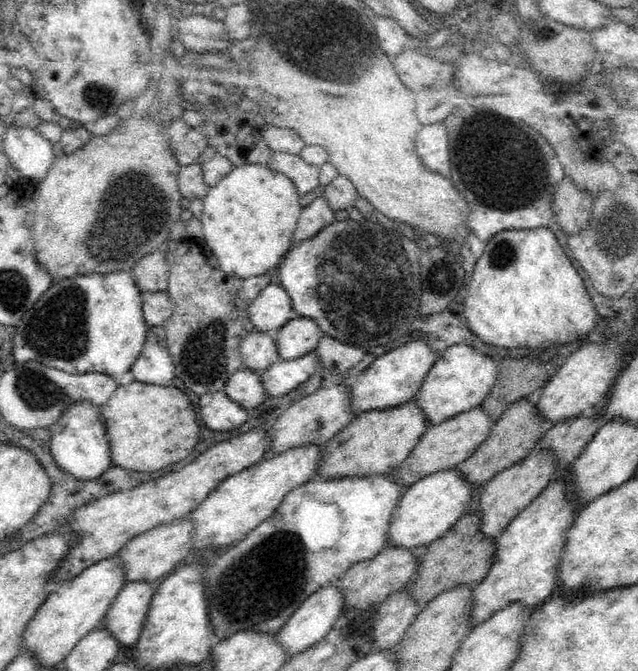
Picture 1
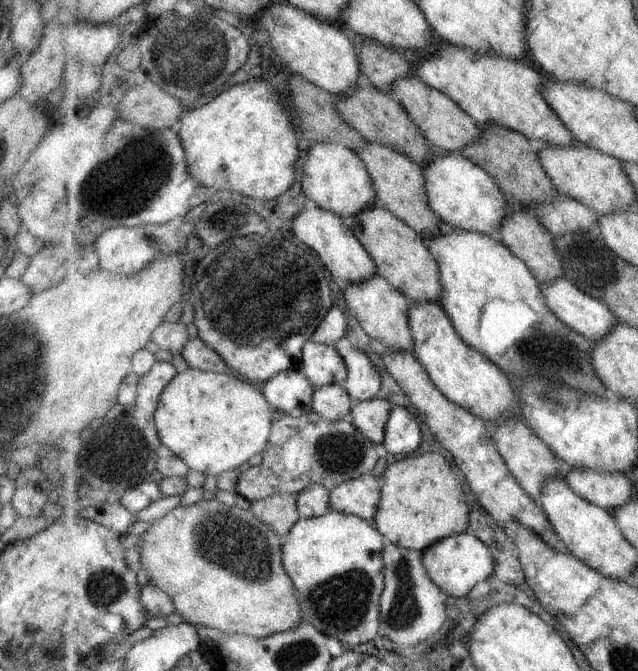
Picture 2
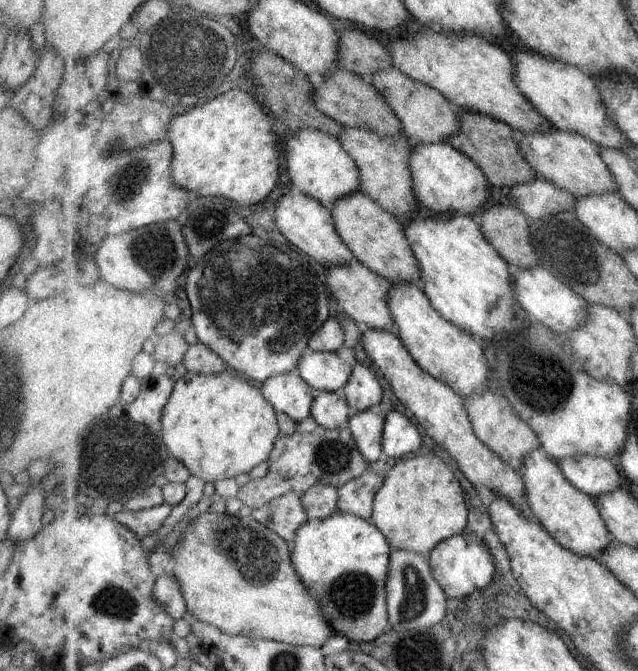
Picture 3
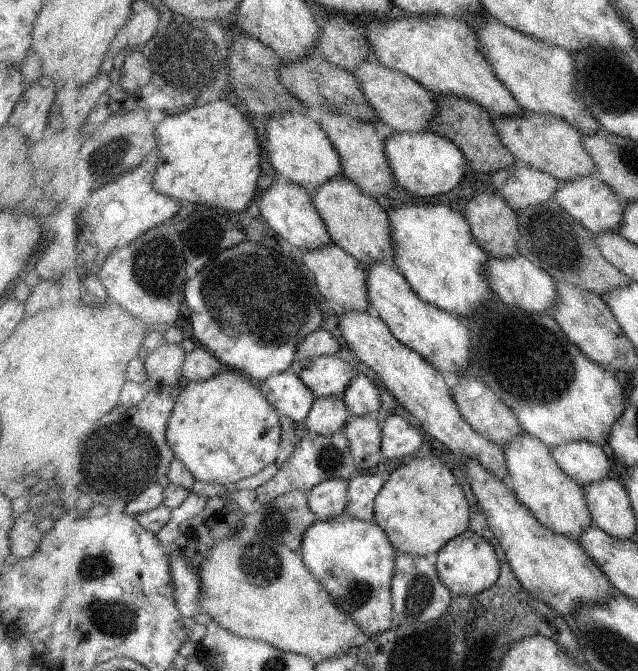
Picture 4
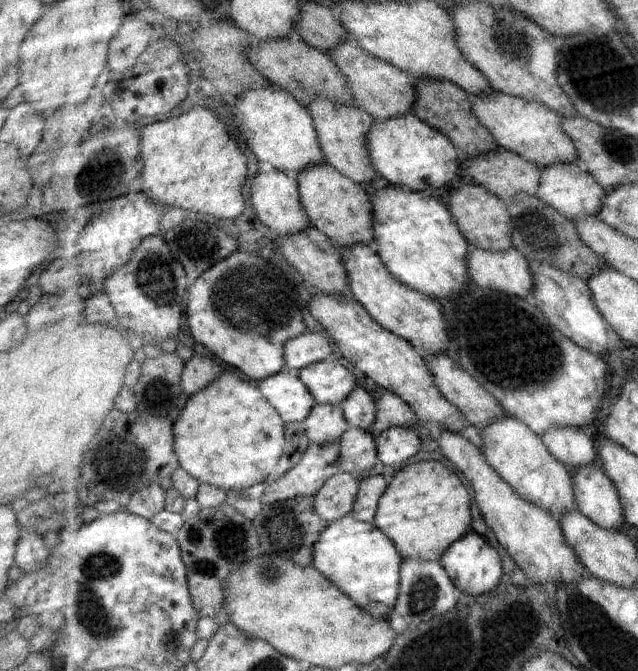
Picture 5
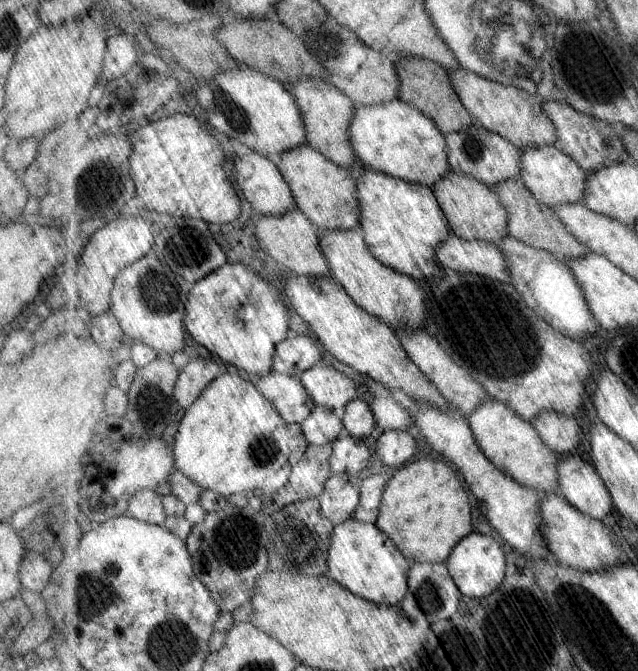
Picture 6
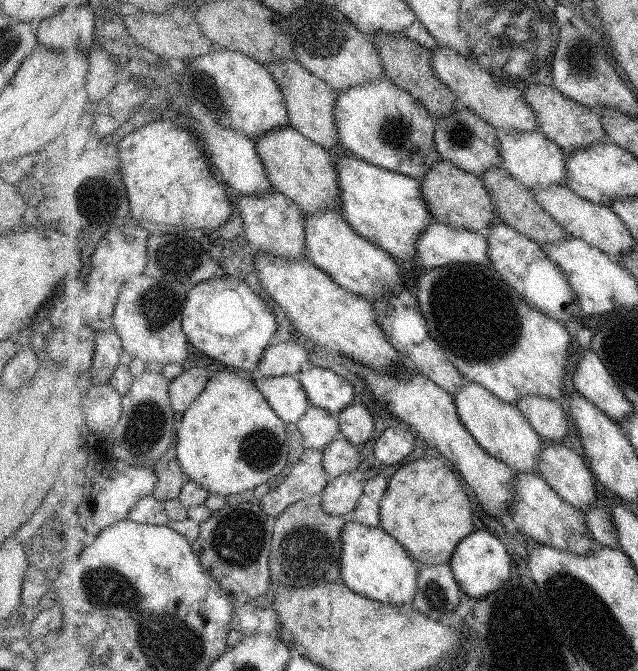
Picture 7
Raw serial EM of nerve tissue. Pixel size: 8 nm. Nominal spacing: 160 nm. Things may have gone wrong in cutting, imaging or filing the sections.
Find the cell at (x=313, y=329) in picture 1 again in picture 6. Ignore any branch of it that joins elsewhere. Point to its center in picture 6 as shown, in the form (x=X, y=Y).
(x=331, y=388)

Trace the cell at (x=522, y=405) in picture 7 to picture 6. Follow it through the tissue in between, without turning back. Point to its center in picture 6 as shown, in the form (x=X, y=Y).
(x=562, y=435)

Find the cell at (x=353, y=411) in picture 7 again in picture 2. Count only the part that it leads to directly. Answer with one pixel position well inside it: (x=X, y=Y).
(x=364, y=382)

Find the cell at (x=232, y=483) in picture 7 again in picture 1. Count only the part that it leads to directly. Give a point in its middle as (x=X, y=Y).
(x=249, y=220)

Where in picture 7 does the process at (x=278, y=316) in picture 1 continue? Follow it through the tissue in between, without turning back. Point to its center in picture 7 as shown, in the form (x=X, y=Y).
(x=287, y=394)

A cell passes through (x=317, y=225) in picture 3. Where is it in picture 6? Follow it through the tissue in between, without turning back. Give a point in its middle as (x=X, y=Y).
(x=268, y=191)

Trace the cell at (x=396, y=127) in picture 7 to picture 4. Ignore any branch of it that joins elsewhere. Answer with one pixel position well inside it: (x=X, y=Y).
(x=426, y=164)

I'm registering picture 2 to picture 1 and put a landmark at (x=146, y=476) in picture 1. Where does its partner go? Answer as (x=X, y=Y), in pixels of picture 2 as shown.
(x=475, y=495)

